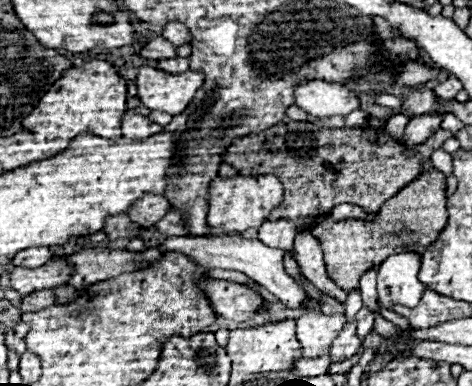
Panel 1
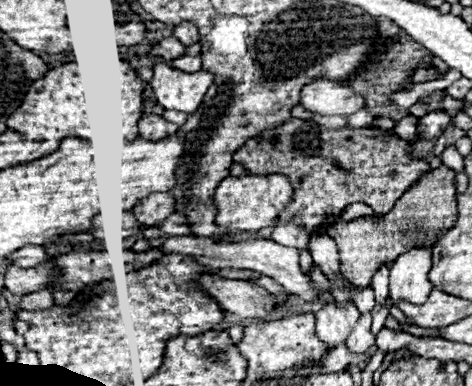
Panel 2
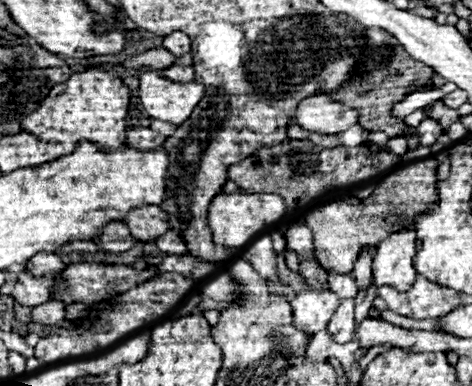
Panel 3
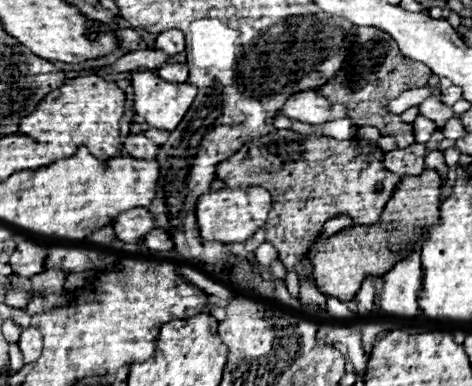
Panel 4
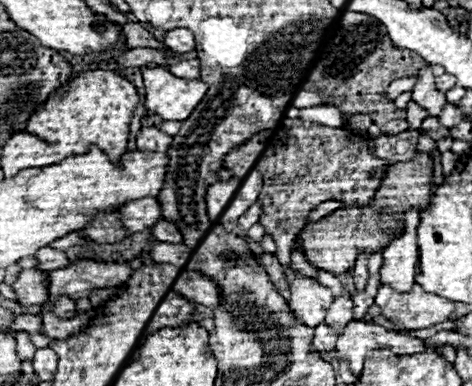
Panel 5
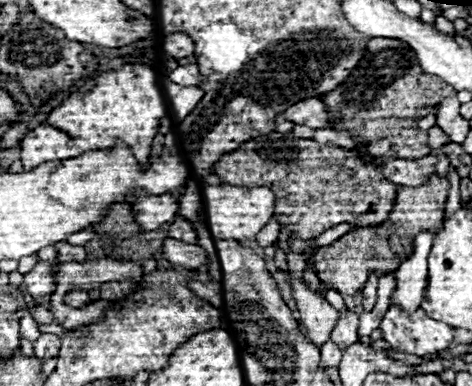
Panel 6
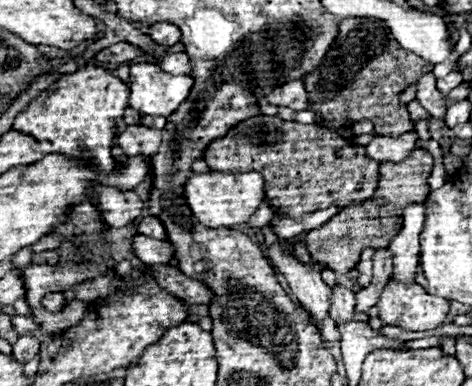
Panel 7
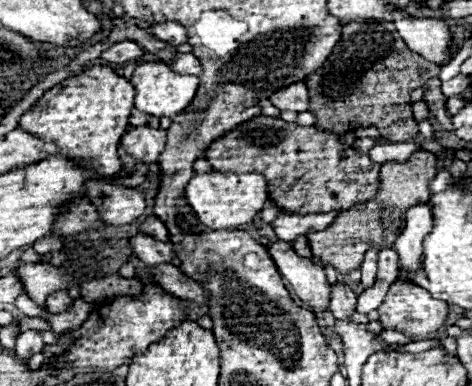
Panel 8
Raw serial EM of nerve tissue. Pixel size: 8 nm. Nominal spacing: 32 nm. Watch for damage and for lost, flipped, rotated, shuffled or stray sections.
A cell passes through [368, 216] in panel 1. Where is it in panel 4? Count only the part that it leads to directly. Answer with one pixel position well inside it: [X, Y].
[335, 225]

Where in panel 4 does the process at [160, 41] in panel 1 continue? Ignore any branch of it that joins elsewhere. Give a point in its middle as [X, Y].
[154, 58]

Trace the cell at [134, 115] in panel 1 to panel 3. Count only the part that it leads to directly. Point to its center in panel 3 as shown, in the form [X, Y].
[139, 137]

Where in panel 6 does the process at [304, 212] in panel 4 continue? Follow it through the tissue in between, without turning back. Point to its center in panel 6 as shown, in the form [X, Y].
[318, 185]

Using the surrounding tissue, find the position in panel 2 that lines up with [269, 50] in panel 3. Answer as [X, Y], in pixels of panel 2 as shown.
[274, 40]

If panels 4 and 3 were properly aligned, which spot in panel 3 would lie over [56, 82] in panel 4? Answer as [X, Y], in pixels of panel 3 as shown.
[61, 76]

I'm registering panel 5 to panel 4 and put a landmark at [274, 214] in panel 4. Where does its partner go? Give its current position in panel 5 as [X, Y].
[267, 195]

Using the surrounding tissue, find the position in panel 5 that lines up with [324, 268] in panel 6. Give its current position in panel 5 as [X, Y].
[310, 246]

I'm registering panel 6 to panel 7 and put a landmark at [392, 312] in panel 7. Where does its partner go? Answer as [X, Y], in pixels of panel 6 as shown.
[393, 336]

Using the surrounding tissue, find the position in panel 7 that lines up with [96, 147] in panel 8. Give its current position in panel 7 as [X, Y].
[91, 148]

